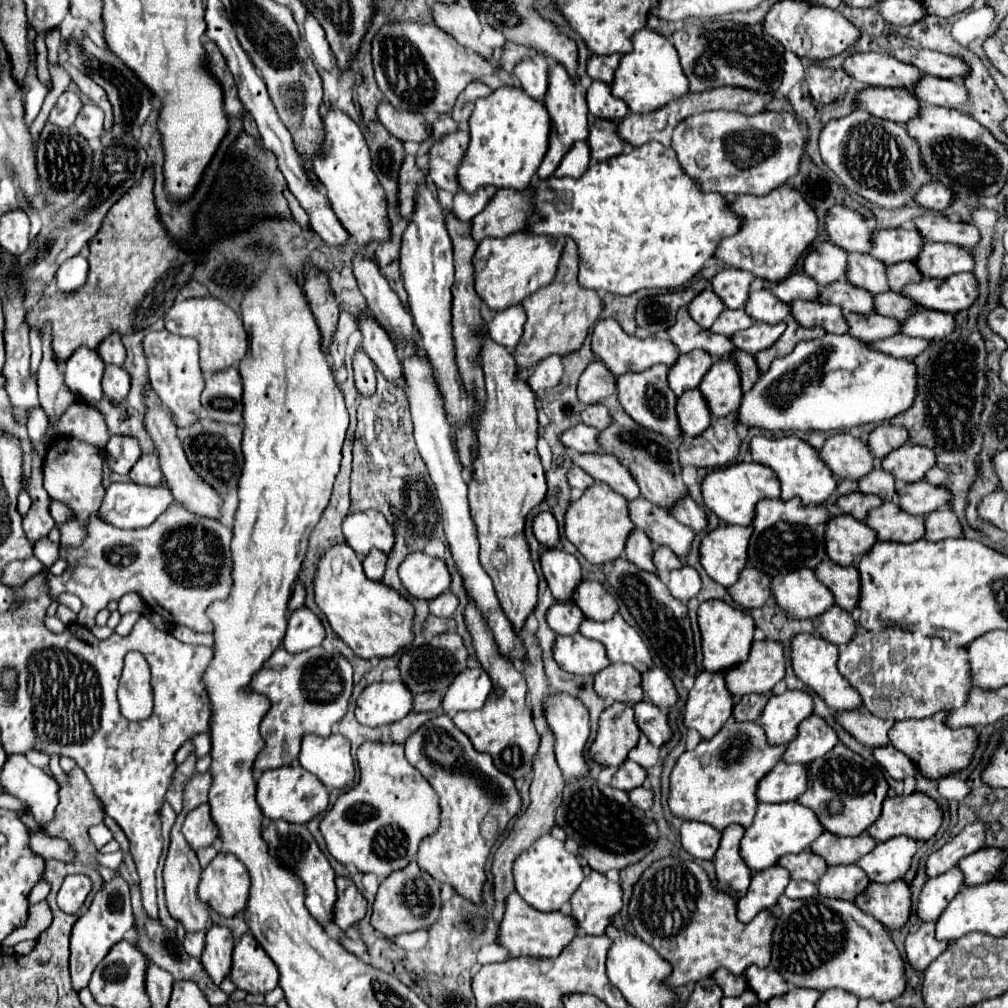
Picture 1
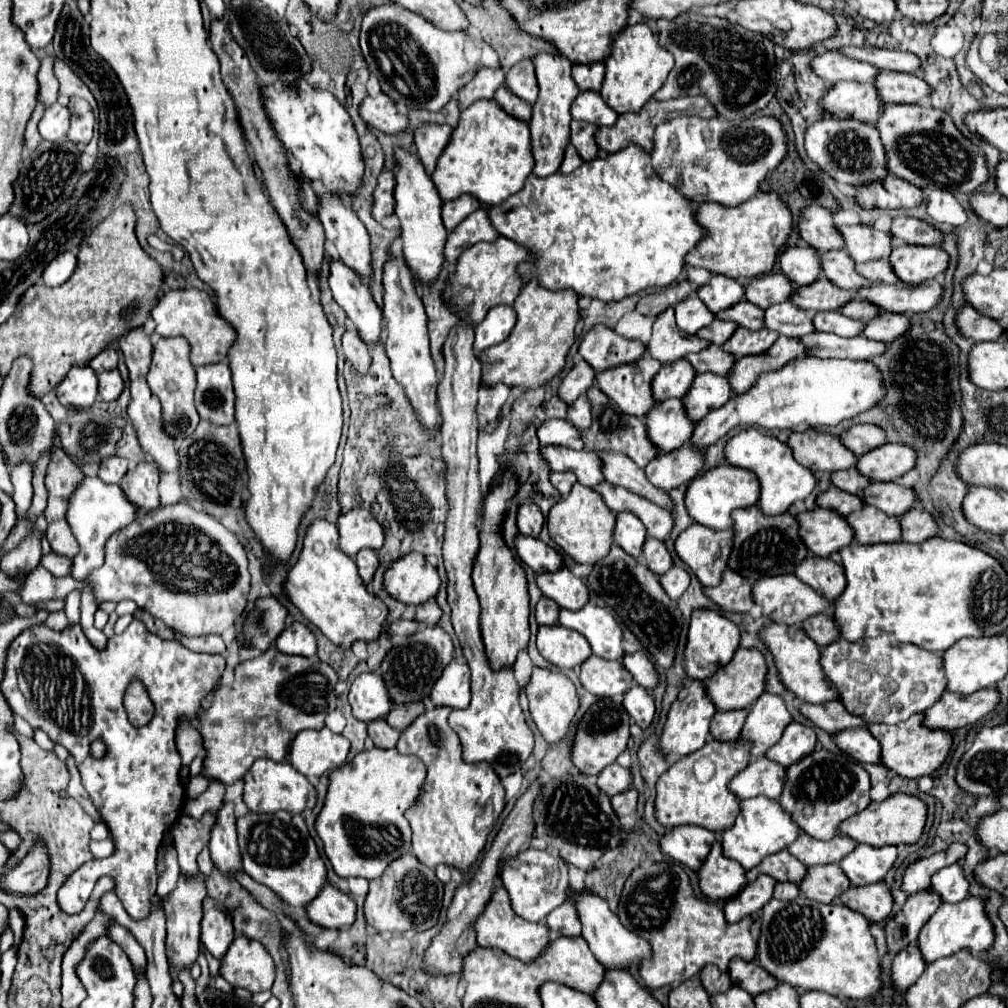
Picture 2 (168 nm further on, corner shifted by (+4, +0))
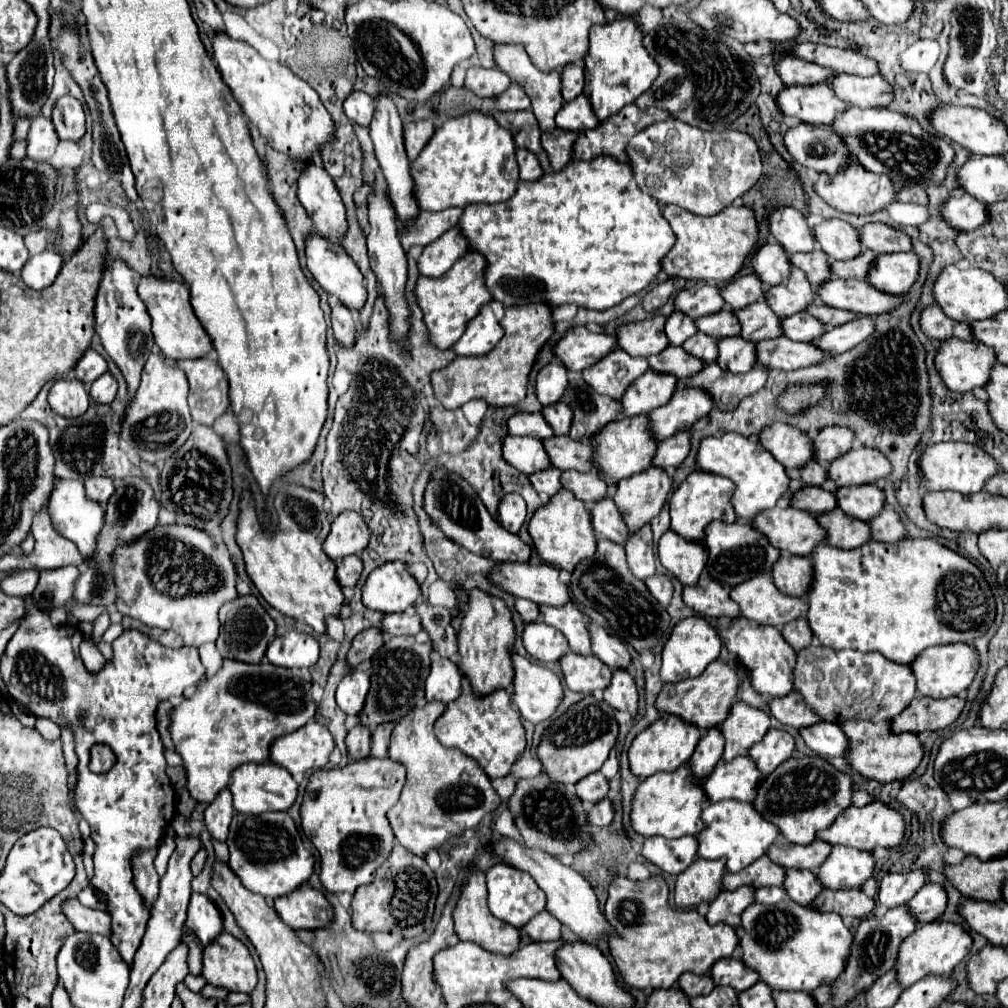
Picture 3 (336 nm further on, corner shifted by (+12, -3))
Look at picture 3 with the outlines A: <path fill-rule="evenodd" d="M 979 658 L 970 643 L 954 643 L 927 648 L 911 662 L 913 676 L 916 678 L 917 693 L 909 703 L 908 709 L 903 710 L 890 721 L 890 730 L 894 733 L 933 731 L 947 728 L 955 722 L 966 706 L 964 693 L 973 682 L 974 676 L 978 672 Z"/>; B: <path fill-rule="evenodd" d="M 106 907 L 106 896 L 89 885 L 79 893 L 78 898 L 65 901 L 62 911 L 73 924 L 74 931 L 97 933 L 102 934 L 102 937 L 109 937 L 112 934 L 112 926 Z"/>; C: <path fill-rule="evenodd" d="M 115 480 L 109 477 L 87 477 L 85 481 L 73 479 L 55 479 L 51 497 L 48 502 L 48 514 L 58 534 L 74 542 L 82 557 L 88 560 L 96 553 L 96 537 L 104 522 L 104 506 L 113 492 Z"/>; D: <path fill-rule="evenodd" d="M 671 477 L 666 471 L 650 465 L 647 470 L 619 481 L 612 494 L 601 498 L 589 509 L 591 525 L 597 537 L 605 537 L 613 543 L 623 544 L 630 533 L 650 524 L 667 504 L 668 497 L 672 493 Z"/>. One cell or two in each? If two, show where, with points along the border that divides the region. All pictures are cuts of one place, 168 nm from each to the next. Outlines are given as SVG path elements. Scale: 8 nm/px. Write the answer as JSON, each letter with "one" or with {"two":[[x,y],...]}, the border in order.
{"A":{"two":[[918,695],[934,698],[945,698],[952,695],[962,696]]},"B":{"two":[[78,898],[88,907],[105,911]]},"C":{"two":[[83,481],[84,493],[103,507]]},"D":{"two":[[612,493],[614,504],[624,525],[630,532]]}}

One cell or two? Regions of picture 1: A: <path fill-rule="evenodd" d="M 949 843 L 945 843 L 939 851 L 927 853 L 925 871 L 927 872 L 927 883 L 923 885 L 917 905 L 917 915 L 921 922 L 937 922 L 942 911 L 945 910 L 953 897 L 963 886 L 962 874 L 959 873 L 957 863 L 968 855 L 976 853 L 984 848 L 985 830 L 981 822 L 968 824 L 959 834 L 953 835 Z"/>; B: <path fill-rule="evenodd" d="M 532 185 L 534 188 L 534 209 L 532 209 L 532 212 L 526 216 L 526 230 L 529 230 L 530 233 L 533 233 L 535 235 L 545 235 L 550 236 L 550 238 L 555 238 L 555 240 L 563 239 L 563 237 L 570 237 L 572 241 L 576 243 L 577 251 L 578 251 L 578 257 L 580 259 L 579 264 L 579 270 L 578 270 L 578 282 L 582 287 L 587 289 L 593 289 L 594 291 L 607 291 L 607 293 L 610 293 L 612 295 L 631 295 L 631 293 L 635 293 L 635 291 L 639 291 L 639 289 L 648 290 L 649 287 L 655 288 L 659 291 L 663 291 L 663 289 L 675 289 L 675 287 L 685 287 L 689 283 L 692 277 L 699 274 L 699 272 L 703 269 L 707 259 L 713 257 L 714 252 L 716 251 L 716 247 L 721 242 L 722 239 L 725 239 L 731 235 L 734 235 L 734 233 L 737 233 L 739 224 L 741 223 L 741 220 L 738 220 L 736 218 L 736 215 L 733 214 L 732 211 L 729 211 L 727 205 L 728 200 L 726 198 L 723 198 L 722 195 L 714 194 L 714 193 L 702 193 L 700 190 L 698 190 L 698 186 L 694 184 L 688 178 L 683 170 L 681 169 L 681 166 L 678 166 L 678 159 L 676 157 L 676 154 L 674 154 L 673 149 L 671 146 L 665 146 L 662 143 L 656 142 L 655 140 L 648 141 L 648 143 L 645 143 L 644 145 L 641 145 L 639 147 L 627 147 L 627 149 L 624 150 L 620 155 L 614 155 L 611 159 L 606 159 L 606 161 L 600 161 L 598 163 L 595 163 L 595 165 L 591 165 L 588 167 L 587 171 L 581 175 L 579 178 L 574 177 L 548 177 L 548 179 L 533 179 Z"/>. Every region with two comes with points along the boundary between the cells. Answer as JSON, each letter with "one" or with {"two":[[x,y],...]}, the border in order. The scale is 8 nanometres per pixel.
{"A":{"two":[[956,866],[953,866],[943,874],[929,878]]},"B":"one"}

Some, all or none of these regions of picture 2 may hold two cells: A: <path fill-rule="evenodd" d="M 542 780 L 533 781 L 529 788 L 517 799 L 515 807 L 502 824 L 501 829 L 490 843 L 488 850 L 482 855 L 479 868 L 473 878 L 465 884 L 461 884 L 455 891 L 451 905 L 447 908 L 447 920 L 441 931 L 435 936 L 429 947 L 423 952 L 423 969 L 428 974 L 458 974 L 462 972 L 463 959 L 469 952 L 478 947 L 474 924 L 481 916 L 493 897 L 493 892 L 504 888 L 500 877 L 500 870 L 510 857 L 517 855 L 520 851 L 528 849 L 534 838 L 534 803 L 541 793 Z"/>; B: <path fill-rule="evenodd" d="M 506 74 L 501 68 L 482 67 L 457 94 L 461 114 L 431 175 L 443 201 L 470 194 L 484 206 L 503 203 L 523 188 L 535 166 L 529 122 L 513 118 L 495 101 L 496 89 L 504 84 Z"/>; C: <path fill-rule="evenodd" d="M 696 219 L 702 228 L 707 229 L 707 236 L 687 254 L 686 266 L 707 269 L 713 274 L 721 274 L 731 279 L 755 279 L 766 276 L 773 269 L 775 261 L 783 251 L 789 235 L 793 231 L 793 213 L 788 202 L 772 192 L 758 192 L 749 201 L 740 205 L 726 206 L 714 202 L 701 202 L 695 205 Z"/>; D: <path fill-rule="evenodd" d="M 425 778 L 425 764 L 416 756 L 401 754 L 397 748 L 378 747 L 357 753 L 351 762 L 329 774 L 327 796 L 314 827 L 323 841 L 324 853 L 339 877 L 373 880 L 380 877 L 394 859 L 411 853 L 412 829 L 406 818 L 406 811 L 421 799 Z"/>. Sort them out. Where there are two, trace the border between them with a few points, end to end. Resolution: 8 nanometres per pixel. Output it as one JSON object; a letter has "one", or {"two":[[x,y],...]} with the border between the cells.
{"A":"one","B":{"two":[[493,98],[479,98],[461,110]]},"C":"one","D":"one"}

